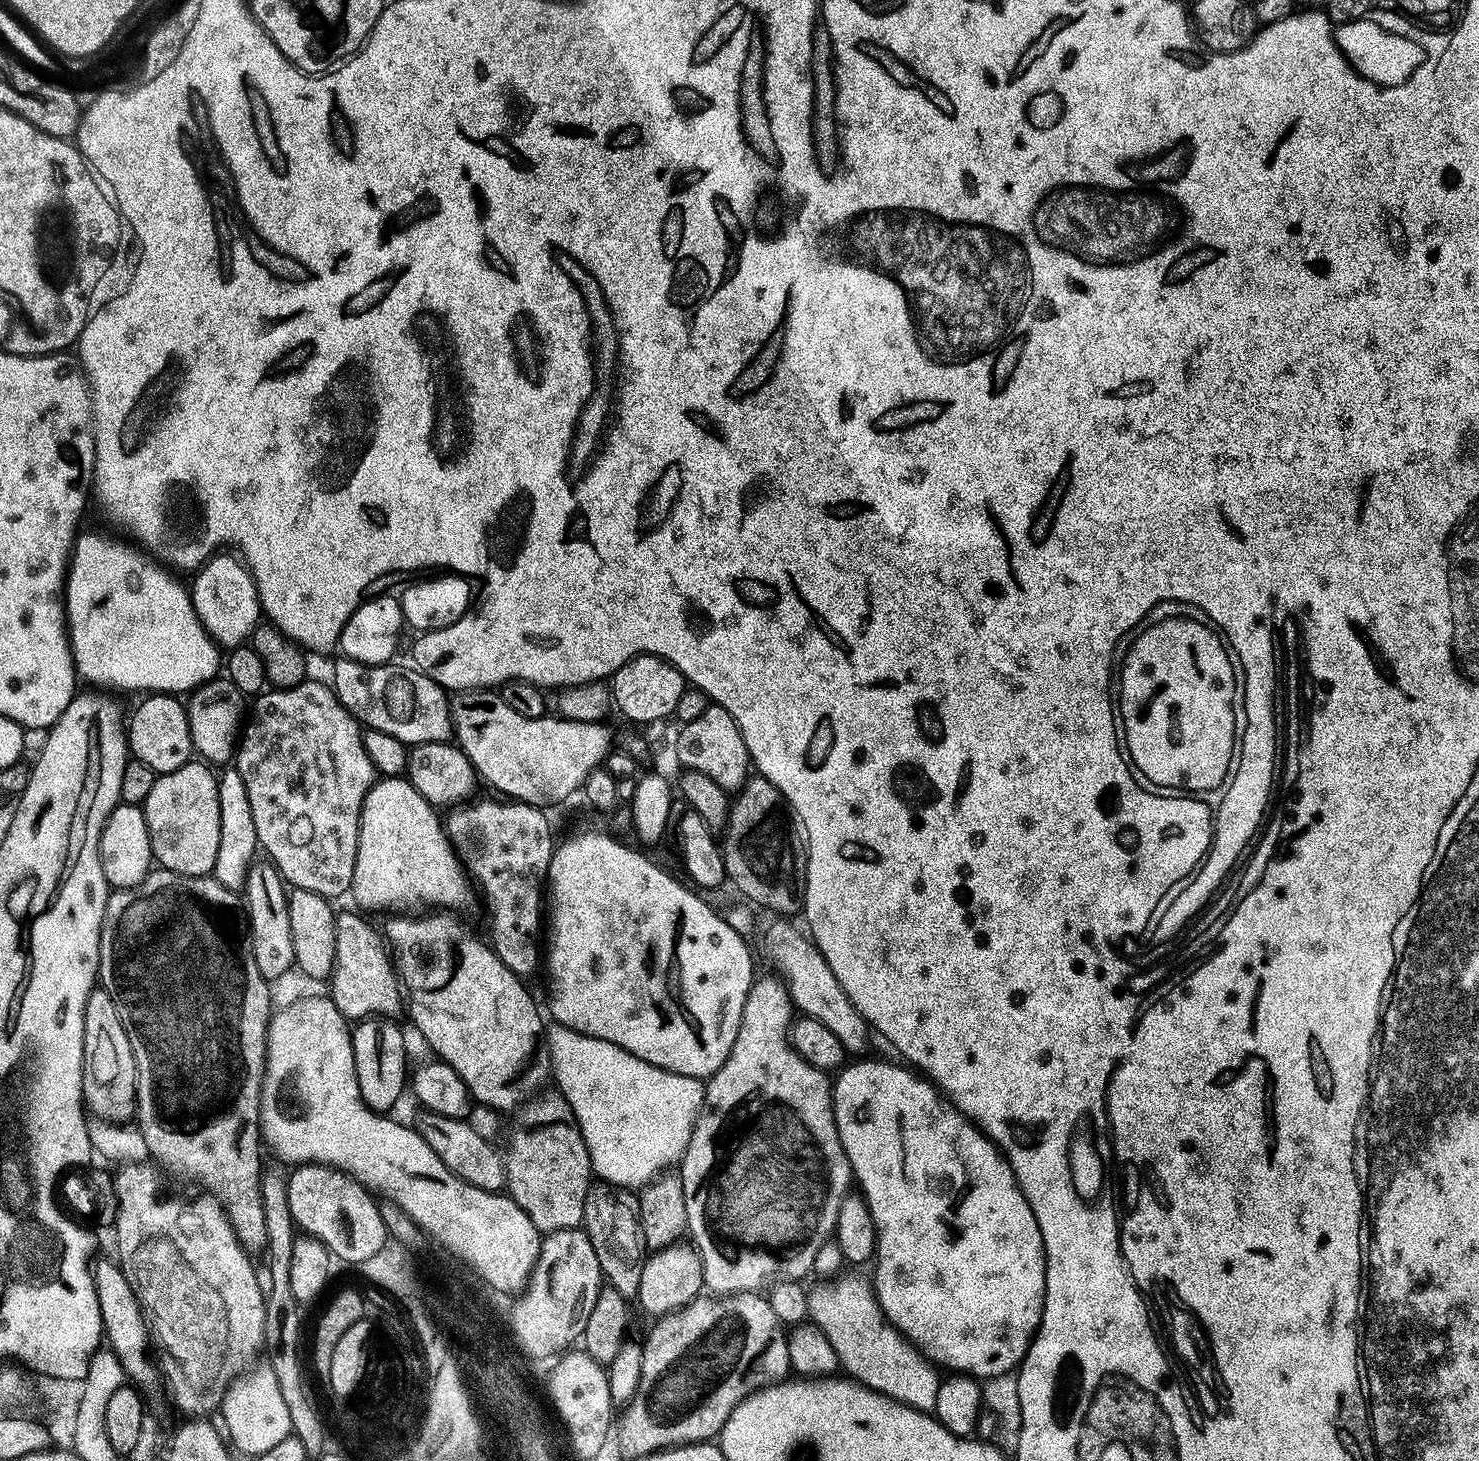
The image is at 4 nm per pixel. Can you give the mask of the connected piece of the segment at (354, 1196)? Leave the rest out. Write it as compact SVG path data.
M302 1164L293 1172L296 1173L288 1180L288 1212L292 1215L293 1222L304 1231L301 1233L307 1234L311 1239L321 1240L337 1261L345 1260L352 1266L358 1266L364 1259L378 1254L389 1243L390 1237L373 1193L353 1176L327 1164Z

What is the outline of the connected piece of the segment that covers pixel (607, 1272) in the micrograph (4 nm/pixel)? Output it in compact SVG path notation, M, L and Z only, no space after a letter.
M608 1186L593 1187L585 1200L582 1228L592 1242L601 1272L607 1285L627 1300L638 1295L644 1250L639 1233L639 1219L633 1205L620 1197L619 1191Z

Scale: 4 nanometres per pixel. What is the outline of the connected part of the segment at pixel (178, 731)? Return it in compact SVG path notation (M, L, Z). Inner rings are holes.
M153 693L141 700L144 701L139 704L131 720L129 718L126 726L131 757L144 763L157 775L173 772L178 767L187 764L194 752L190 736L190 720L187 707L183 703L180 704L177 701L179 699L175 695L167 693Z

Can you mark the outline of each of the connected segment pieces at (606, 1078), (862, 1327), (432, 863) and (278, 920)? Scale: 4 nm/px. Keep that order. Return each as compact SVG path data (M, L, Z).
M552 1022L547 1025L546 1043L555 1087L571 1106L589 1150L593 1173L597 1177L600 1175L605 1185L620 1190L640 1190L679 1161L706 1104L704 1080L667 1072L622 1050L622 1046L614 1042L587 1036L564 1024Z
M840 1274L827 1282L817 1283L816 1289L808 1292L808 1315L811 1323L816 1324L830 1338L830 1346L834 1346L834 1354L838 1354L840 1368L858 1384L864 1384L872 1392L882 1394L891 1400L902 1402L906 1406L916 1408L919 1412L932 1414L938 1397L938 1388L942 1381L937 1365L927 1360L916 1347L884 1316L880 1303L876 1300L873 1285L856 1276Z
M390 776L387 778L380 778L377 779L376 783L373 784L371 790L366 794L366 798L364 799L364 805L362 806L362 814L360 815L360 833L358 834L358 842L356 843L356 865L354 866L354 878L352 879L352 886L350 889L350 896L351 899L356 899L355 907L360 910L365 910L364 908L369 908L370 911L376 912L379 910L379 908L389 908L389 913L392 914L404 914L407 913L409 910L420 910L423 908L420 908L423 906L423 904L432 904L428 906L435 906L437 909L440 910L456 910L452 908L464 908L467 906L468 903L472 900L472 892L474 896L474 888L473 885L470 883L469 877L466 875L463 864L460 863L460 857L456 855L456 849L453 848L452 843L448 840L448 834L444 830L444 825L442 823L441 817L436 817L436 814L438 814L437 809L433 807L431 804L428 804L426 798L422 796L418 792L418 790L415 789L414 785L411 784L411 782L407 778L401 778L400 776Z
M266 860L261 861L253 861L248 866L242 892L254 960L264 979L271 981L290 970L295 965L295 960L286 886L275 865Z

